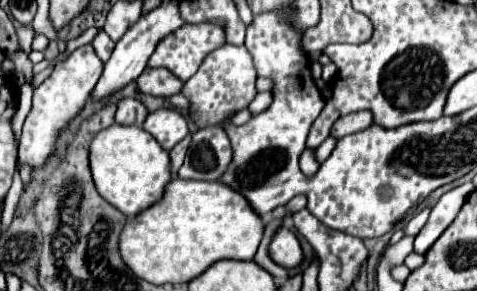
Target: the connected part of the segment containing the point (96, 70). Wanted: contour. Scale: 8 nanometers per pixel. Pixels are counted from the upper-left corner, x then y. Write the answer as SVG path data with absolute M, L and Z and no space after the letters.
M92 45L78 47L76 51L68 53L62 61L56 63L54 71L48 79L44 79L42 85L34 89L34 101L32 109L24 121L22 137L20 137L20 155L18 155L18 169L22 165L30 165L30 169L38 169L48 163L48 157L56 153L56 141L64 127L68 127L78 113L84 109L86 99L94 85L98 83L102 75L104 63L100 57L96 57Z

